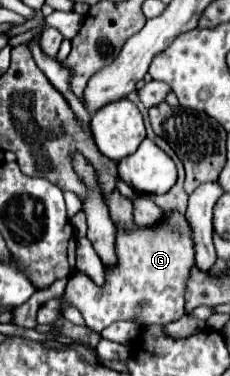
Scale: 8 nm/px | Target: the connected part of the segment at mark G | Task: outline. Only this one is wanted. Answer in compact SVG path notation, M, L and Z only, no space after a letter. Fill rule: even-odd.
M168 211L164 217L156 227L116 227L116 267L104 267L104 285L96 285L84 271L74 271L64 297L40 307L38 323L52 325L62 317L62 305L76 307L86 325L96 333L114 321L140 319L142 323L168 325L180 319L184 315L184 295L196 255L192 227L188 227L186 215L180 211Z

